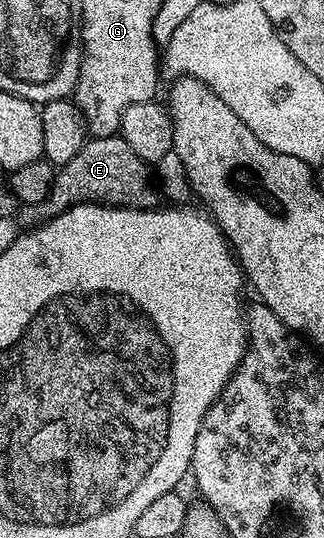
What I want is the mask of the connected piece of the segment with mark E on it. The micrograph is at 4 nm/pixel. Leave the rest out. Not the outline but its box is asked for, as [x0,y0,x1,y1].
[16,137,160,227]

